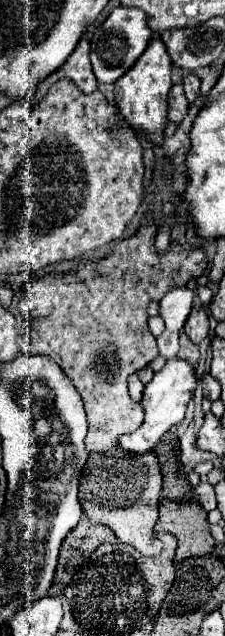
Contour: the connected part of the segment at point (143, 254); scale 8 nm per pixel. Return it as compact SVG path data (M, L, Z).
M152 220L142 222L142 228L136 236L118 242L114 252L100 262L90 262L78 266L76 272L70 274L54 274L42 276L32 286L30 292L22 298L20 310L26 310L28 332L16 340L22 354L46 354L50 356L64 374L74 382L76 390L80 392L86 404L88 416L88 436L86 436L86 450L100 452L116 448L116 440L126 434L134 432L142 424L142 406L132 402L126 388L126 378L146 364L150 364L158 356L156 338L148 328L148 314L146 308L152 300L162 300L168 290L176 286L186 286L190 278L198 278L208 268L206 254L202 250L184 250L182 246L170 246L164 256L158 258L154 248L154 234L156 228Z

